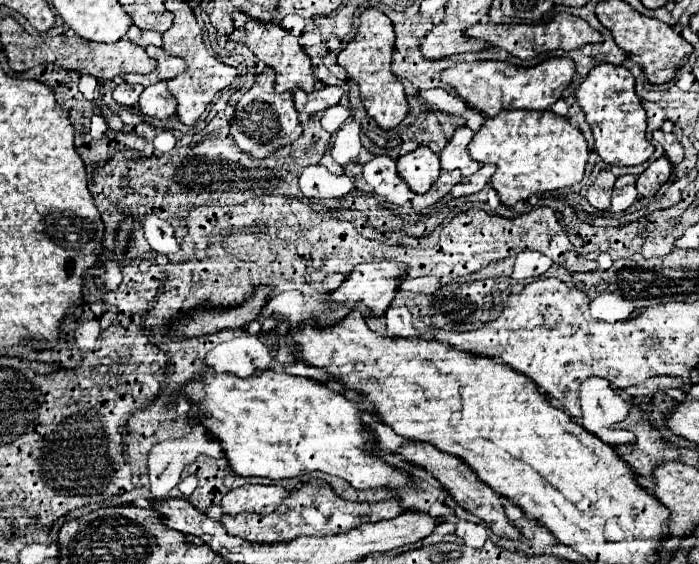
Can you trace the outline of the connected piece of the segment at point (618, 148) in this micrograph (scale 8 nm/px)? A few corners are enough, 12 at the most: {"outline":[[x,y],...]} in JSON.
{"outline":[[599,64],[575,98],[609,166],[649,160],[635,78]]}

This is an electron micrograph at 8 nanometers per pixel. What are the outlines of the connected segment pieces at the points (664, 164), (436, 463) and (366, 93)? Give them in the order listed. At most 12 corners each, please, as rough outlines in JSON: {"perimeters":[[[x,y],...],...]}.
{"perimeters":[[[661,156],[637,178],[641,196],[655,196],[671,176],[671,162]],[[427,442],[401,446],[457,504],[509,540],[521,540],[501,496],[457,456]],[[377,8],[361,14],[337,64],[359,84],[379,128],[409,114],[391,72],[393,22]]]}

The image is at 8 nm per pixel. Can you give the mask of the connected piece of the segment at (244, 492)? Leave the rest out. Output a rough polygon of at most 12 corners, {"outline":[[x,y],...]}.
{"outline":[[245,484],[221,500],[223,516],[273,512],[287,490]]}

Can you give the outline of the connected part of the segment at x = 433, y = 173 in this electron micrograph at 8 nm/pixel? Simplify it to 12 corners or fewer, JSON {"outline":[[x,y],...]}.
{"outline":[[429,146],[397,158],[397,172],[415,194],[437,180],[441,162]]}

